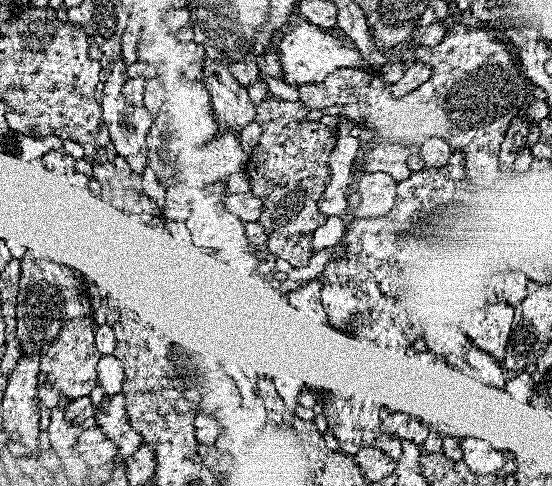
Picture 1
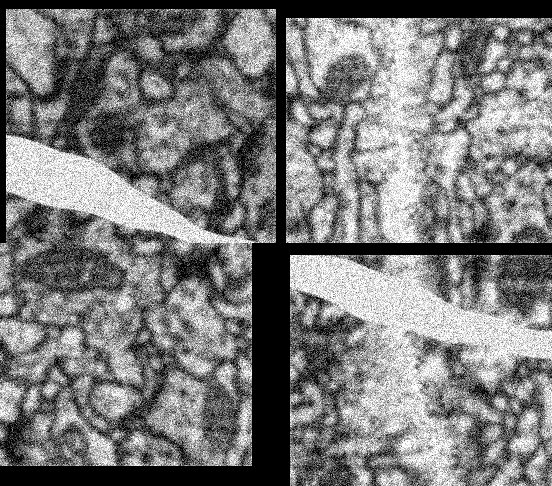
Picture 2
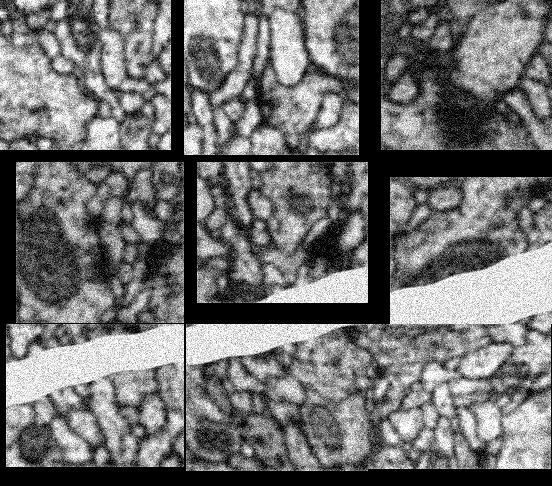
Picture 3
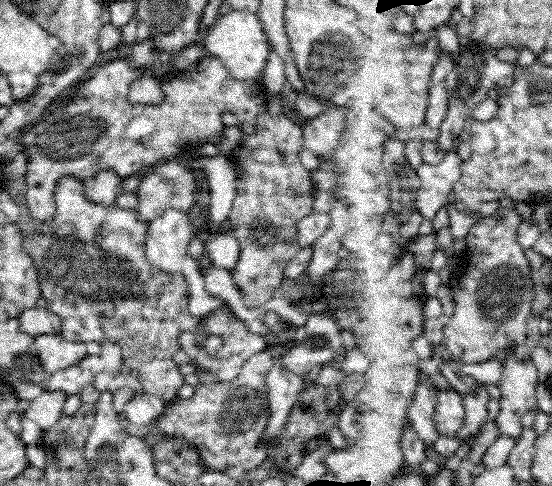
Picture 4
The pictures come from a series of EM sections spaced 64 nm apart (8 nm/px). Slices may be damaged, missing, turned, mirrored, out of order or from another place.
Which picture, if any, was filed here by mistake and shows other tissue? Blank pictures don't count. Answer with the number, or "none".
none

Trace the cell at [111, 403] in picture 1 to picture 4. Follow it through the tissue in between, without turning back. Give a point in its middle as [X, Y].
[421, 418]

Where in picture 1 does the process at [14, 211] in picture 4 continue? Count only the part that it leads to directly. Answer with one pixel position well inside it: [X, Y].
[524, 160]

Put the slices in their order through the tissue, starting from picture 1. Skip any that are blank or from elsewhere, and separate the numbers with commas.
1, 4, 2, 3

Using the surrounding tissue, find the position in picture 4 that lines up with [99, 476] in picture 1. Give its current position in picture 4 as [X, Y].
[446, 447]

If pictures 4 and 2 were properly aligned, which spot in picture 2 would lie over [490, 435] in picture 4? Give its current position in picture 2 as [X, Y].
[505, 453]

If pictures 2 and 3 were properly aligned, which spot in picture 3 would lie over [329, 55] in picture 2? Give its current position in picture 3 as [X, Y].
[218, 31]

